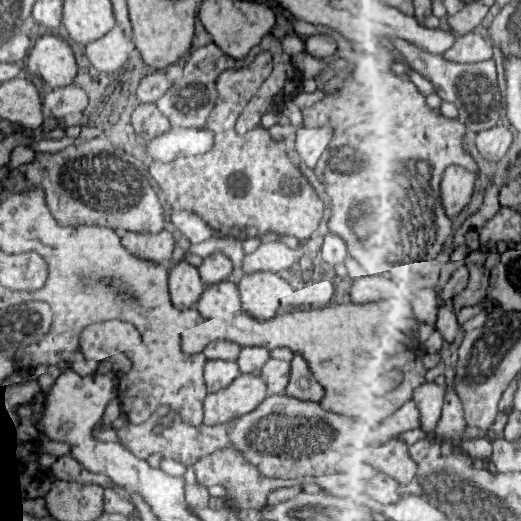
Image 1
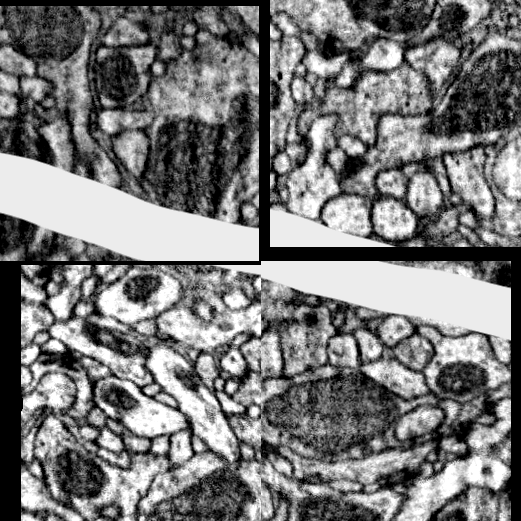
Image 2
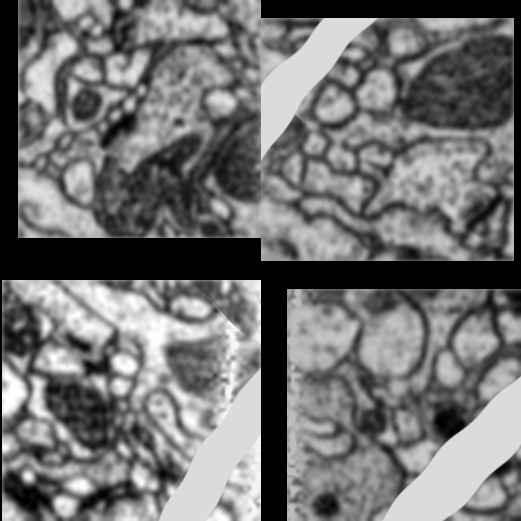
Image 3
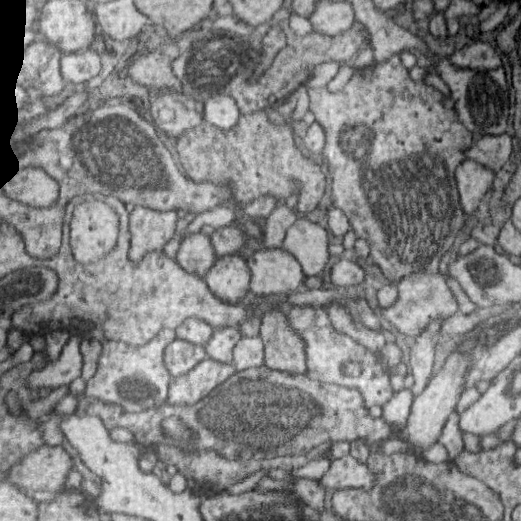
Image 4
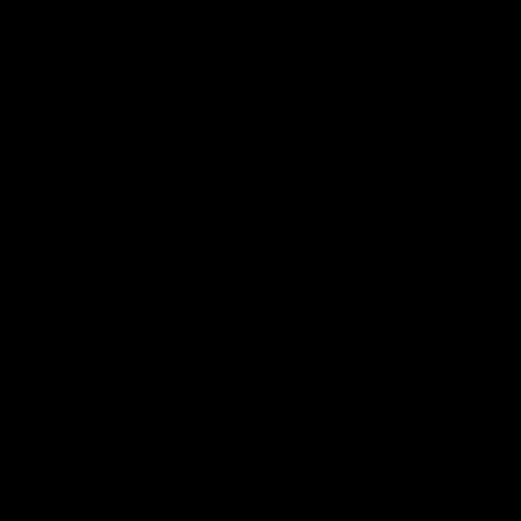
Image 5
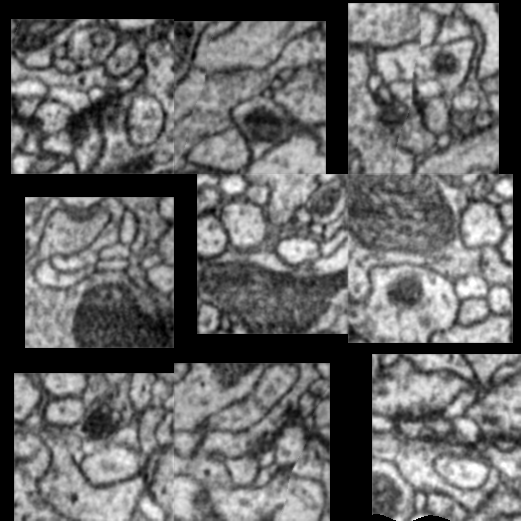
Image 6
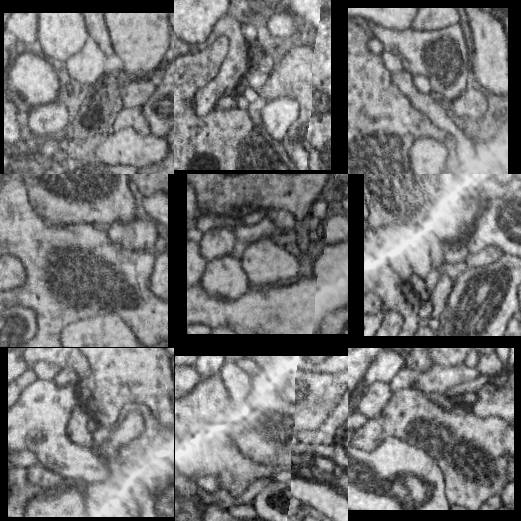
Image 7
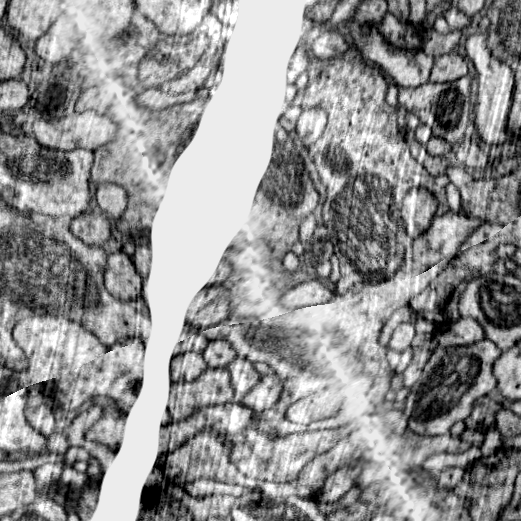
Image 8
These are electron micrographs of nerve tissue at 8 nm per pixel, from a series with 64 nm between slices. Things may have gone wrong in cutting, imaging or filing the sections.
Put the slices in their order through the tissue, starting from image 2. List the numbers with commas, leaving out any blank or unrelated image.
2, 4, 1, 7, 8, 3, 6

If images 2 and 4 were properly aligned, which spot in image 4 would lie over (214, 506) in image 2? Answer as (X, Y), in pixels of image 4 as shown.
(425, 513)

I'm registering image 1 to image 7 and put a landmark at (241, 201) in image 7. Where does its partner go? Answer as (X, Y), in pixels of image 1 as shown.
(242, 227)

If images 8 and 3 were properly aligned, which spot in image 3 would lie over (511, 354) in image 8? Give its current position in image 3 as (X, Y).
(11, 376)

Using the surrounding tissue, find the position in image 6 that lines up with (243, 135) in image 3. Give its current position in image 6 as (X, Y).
(135, 310)

